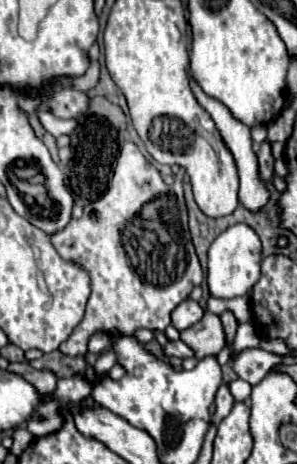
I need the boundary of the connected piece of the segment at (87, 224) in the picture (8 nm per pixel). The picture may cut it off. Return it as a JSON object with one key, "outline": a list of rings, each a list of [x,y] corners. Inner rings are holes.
{"outline":[[[126,143],[120,149],[120,157],[116,161],[116,169],[106,195],[86,205],[82,219],[72,219],[66,229],[54,233],[50,239],[62,259],[82,265],[92,279],[92,295],[86,305],[86,315],[68,337],[68,341],[60,345],[60,351],[72,357],[86,355],[88,341],[94,333],[106,333],[114,337],[134,335],[138,329],[164,333],[170,325],[170,313],[176,303],[184,301],[192,293],[192,289],[204,279],[198,255],[190,241],[188,215],[180,179],[176,179],[174,185],[166,185],[158,169],[146,161],[146,157],[134,143]]]}

